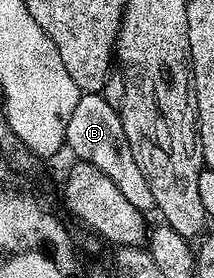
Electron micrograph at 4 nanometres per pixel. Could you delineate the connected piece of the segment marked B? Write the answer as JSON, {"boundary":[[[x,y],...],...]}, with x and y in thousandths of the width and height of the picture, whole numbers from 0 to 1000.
{"boundary":[[[379,338],[364,381],[346,385],[346,403],[327,414],[299,496],[313,540],[332,540],[360,576],[463,608],[626,745],[668,766],[724,748],[715,691],[640,579],[621,572],[621,550],[603,543],[603,504],[589,500],[556,396],[505,378],[472,338]]]}

